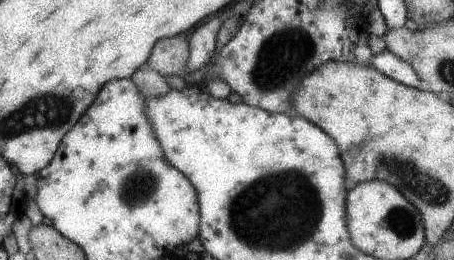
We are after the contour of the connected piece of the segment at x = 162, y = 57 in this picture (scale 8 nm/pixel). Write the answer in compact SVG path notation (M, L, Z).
M175 35L169 39L159 39L153 45L151 57L145 61L144 65L163 77L180 75L185 69L187 53L188 40L186 38Z

